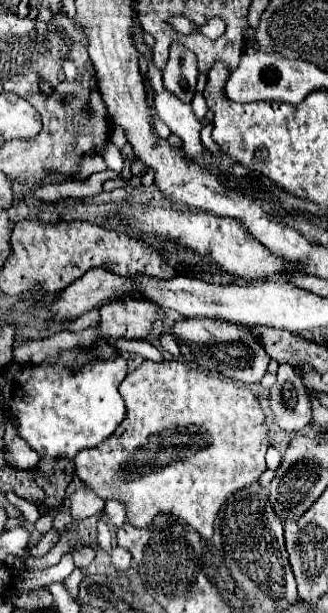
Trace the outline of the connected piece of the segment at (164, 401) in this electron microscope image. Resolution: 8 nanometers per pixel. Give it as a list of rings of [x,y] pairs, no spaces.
[[[143,360],[143,364],[129,372],[127,378],[121,382],[119,386],[119,392],[125,400],[125,406],[127,406],[127,418],[117,426],[117,430],[103,442],[103,444],[111,444],[111,446],[101,446],[101,448],[89,448],[89,450],[81,450],[77,456],[73,459],[75,468],[77,468],[77,476],[81,478],[81,482],[91,488],[97,496],[101,496],[103,500],[117,500],[121,504],[127,506],[127,520],[133,524],[133,526],[147,526],[155,514],[159,512],[167,512],[167,514],[173,514],[175,518],[181,518],[185,520],[189,526],[193,526],[203,538],[211,538],[213,536],[213,522],[215,522],[215,516],[219,512],[219,508],[225,504],[225,500],[235,492],[235,490],[241,490],[245,486],[249,486],[251,482],[257,482],[259,476],[267,470],[265,466],[265,452],[267,448],[271,446],[271,440],[269,440],[269,428],[267,428],[267,422],[265,422],[265,414],[261,410],[261,404],[257,400],[257,396],[247,388],[247,386],[241,386],[241,384],[235,384],[235,382],[227,382],[227,380],[219,380],[217,376],[207,376],[199,370],[193,370],[189,368],[189,364],[185,362],[177,362],[177,360],[163,360],[163,362],[153,362],[153,360]]]

